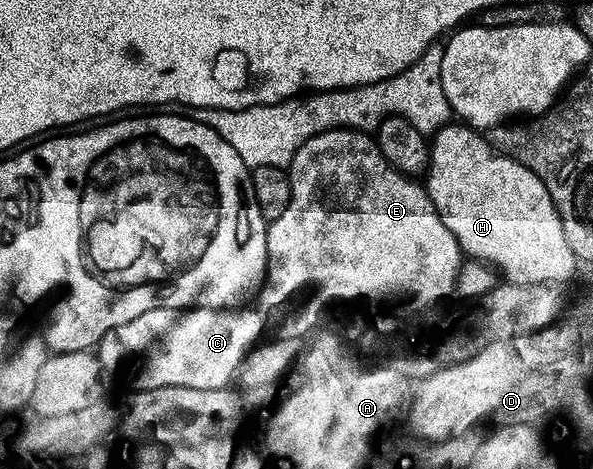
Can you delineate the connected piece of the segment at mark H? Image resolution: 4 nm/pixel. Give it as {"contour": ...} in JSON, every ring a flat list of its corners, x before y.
{"contour":[[452,121,429,139,429,162,425,168,427,195,433,201,445,229,453,233,464,256,482,259,496,268,504,280,513,283,563,282,575,271,577,260,565,241,563,222,541,181,525,165,496,153,478,130]]}

